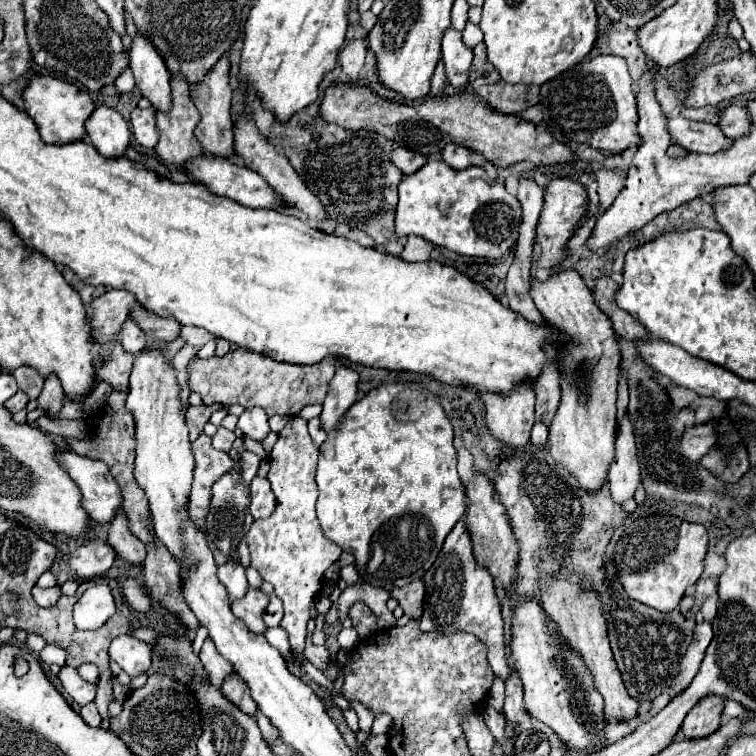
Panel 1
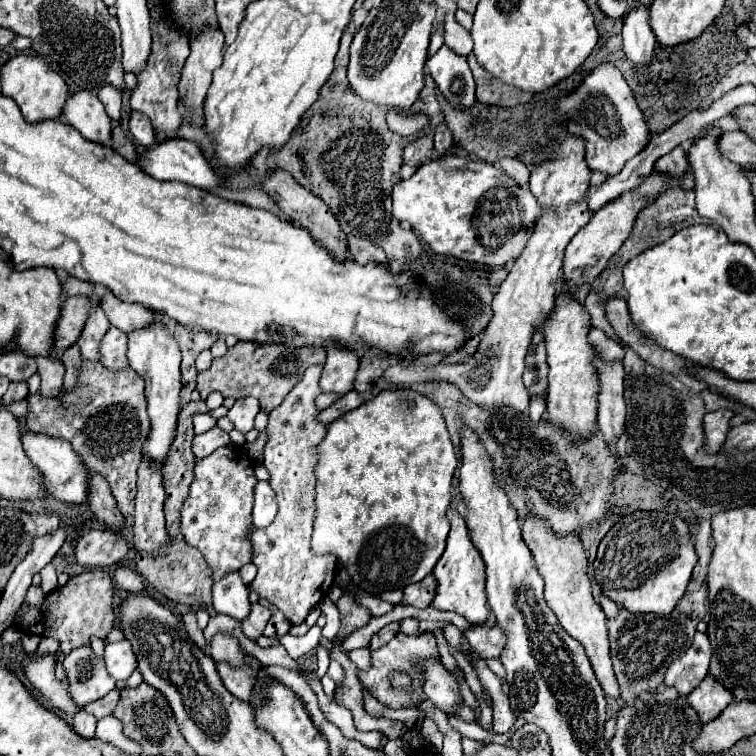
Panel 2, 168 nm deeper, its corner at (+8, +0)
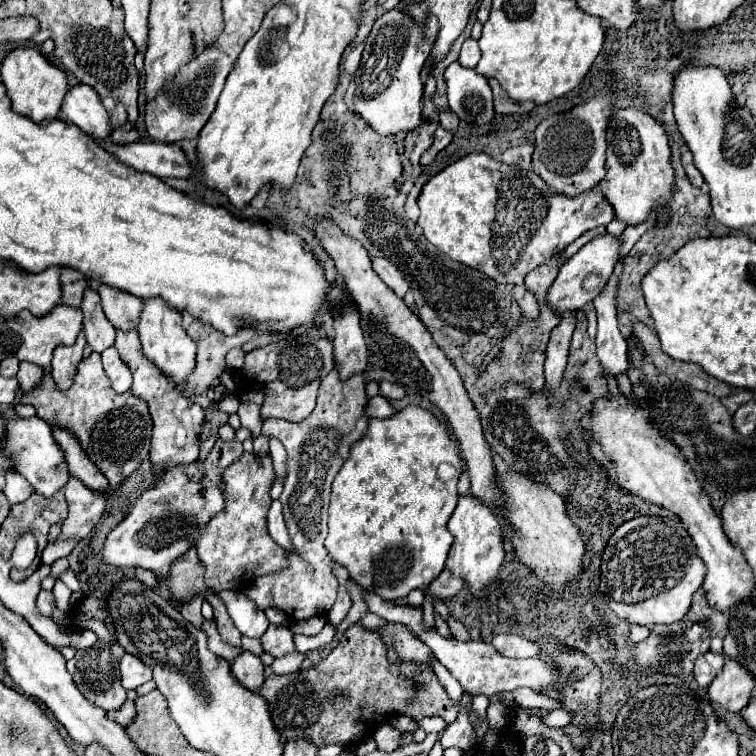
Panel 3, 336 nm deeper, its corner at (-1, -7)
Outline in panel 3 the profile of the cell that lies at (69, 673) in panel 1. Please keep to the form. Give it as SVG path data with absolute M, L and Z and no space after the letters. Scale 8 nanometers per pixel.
M99 639L95 643L95 647L79 649L75 653L75 657L71 661L67 661L67 671L71 673L77 689L85 695L87 701L95 703L97 707L101 707L105 711L119 709L127 699L127 691L123 689L121 679L119 679L119 663L121 663L123 655L125 655L125 649L115 639L113 641Z

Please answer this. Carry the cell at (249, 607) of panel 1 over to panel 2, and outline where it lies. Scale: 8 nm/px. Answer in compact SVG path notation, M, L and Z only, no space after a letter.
M258 602L252 604L250 614L242 620L242 632L244 632L244 636L248 636L250 640L256 640L264 632L270 616L272 614L270 614L270 610L266 606L262 606Z

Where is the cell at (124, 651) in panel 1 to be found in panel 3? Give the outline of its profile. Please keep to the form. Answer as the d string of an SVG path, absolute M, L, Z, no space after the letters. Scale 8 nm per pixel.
M129 653L121 659L119 669L121 669L121 681L123 681L125 689L137 689L139 685L143 685L143 683L153 679L151 667L145 665L141 659L135 659Z

